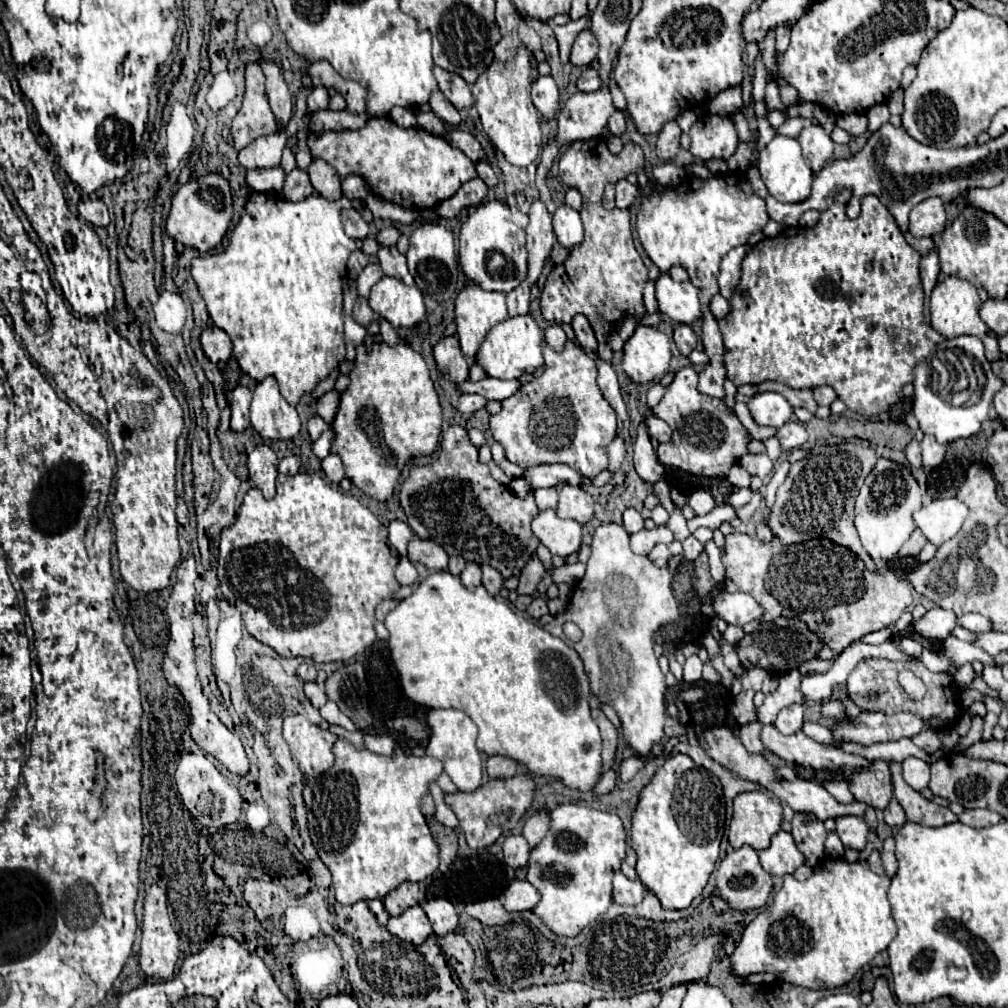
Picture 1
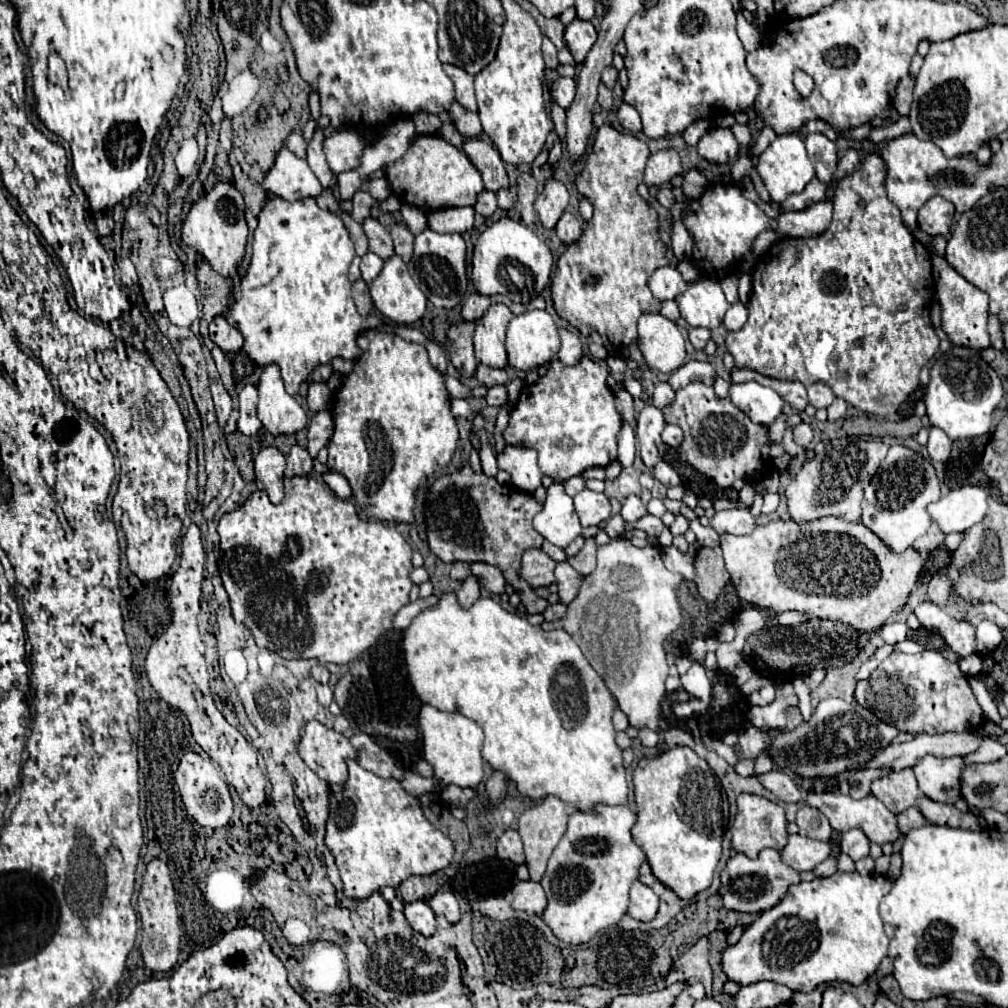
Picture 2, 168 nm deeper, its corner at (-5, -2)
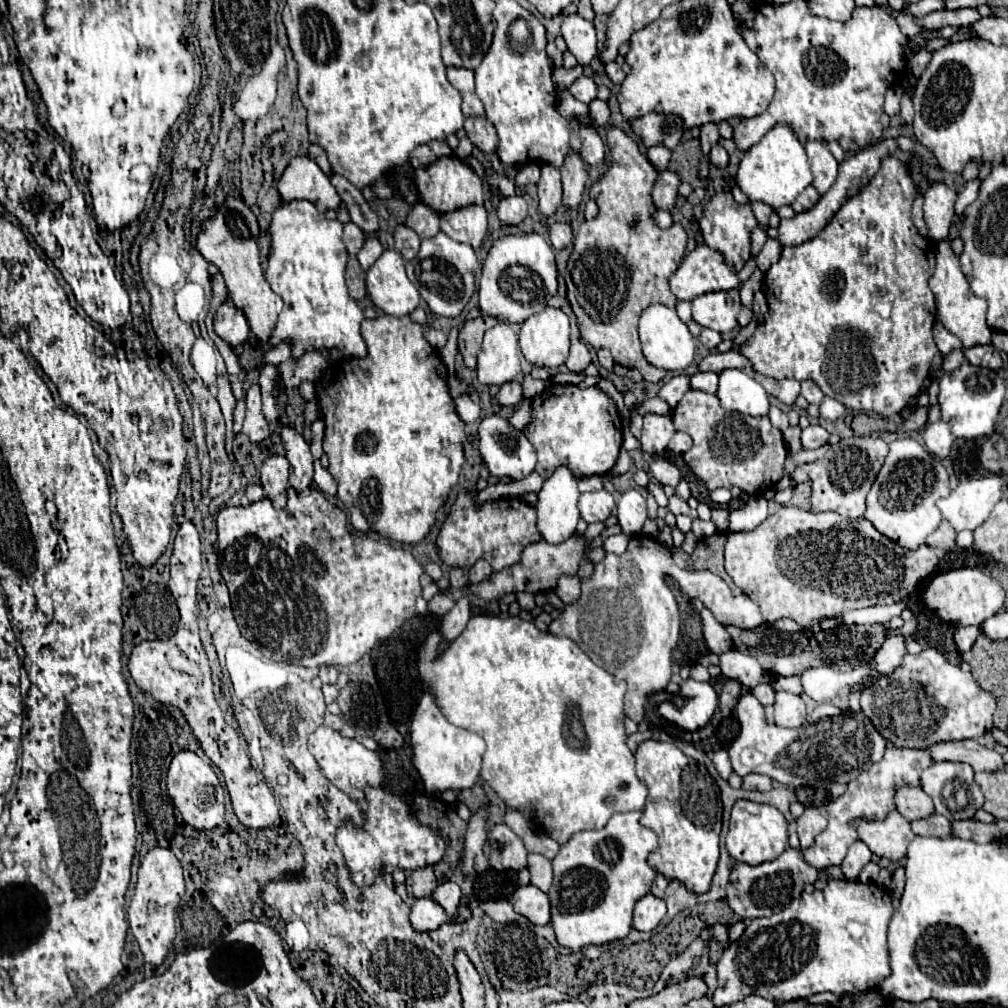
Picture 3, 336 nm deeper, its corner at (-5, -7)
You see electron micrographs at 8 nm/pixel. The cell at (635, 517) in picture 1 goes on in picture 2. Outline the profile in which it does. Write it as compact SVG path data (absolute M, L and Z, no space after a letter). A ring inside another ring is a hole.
M631 495L631 497L627 497L627 499L625 499L623 509L621 509L621 517L623 517L625 521L633 523L633 521L641 519L645 513L647 513L647 509L645 509L643 501L641 501L637 495Z

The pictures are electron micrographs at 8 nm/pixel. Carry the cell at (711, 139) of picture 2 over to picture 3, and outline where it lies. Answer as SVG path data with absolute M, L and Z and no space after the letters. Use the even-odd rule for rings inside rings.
M715 144L715 146L711 148L709 162L711 162L715 168L725 170L725 168L727 168L727 164L729 164L729 154L727 154L727 150L725 150L721 144Z

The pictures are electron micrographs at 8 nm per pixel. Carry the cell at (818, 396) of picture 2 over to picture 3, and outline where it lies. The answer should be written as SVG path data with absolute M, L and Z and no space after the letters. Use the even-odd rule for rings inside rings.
M805 380L805 382L801 382L801 394L807 398L807 402L809 404L821 404L821 400L823 400L823 392L821 392L821 388L815 384L815 382L811 382L811 380Z

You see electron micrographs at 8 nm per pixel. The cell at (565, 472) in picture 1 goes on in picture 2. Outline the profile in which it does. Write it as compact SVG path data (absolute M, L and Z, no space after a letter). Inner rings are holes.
M505 445L505 449L497 453L497 465L499 469L507 471L513 483L525 493L533 493L541 485L543 473L539 471L535 449L531 447Z

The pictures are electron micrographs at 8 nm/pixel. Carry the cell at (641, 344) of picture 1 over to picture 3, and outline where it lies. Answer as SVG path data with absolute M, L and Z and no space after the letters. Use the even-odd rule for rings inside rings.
M651 304L639 320L639 338L641 338L641 348L647 358L647 362L655 368L663 370L683 370L693 362L695 354L695 342L689 332L689 328L679 320L677 312L663 306L663 304Z

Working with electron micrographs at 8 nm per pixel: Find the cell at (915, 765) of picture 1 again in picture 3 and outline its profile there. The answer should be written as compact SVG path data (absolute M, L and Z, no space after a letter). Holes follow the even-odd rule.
M933 762L921 774L921 788L935 802L935 812L949 820L973 818L975 810L979 810L985 800L973 780L973 768L969 764L961 764L961 762Z

